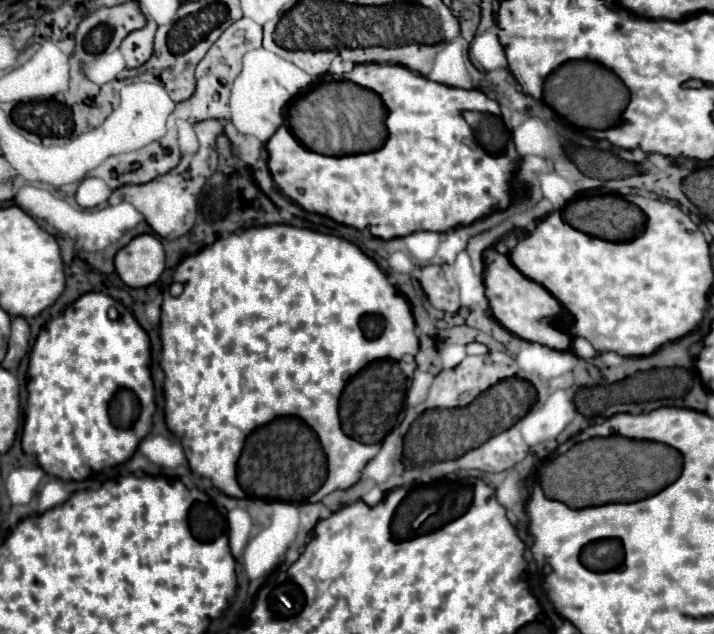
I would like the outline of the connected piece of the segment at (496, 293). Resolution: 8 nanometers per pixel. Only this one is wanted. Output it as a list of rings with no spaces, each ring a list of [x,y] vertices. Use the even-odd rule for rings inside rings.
[[[496,249],[484,251],[484,287],[486,287],[486,299],[490,305],[490,311],[494,319],[508,329],[510,333],[534,341],[540,345],[546,345],[550,349],[570,349],[570,335],[554,321],[560,317],[562,307],[560,303],[536,281],[524,277],[506,255],[500,255]]]

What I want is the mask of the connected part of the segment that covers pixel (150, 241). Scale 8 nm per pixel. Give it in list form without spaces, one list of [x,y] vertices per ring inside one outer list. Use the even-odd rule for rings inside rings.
[[[138,235],[116,253],[114,267],[128,287],[148,287],[164,271],[164,247],[154,235]]]

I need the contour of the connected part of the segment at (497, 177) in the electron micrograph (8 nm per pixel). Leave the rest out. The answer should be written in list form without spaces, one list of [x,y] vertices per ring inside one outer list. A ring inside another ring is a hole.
[[[354,65],[354,69],[344,75],[344,79],[366,87],[380,95],[388,115],[386,129],[388,137],[384,147],[344,157],[324,157],[312,153],[302,147],[301,142],[292,137],[288,123],[278,127],[278,131],[266,143],[266,151],[270,155],[268,169],[276,187],[298,203],[302,209],[310,213],[318,213],[334,219],[336,223],[368,229],[378,239],[390,241],[396,237],[404,237],[414,231],[446,231],[458,225],[470,225],[480,217],[486,217],[492,209],[506,209],[510,203],[508,197],[508,181],[512,181],[512,169],[518,165],[518,153],[510,151],[510,155],[490,155],[484,151],[480,143],[476,143],[472,127],[462,119],[460,111],[482,111],[482,113],[500,113],[496,101],[488,99],[478,89],[458,89],[428,81],[426,77],[412,73],[402,65]]]

